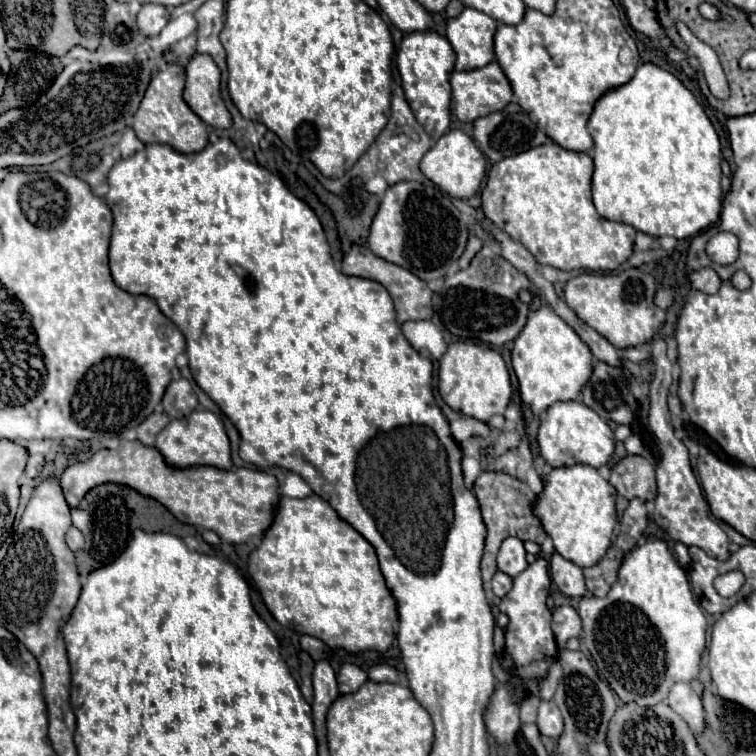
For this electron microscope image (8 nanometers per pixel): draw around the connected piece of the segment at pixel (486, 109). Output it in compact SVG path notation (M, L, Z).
M493 60L483 68L475 70L463 70L463 72L453 72L451 74L451 96L453 96L453 112L461 122L473 122L475 118L481 118L485 114L501 110L505 104L511 102L513 90L499 68L499 64Z

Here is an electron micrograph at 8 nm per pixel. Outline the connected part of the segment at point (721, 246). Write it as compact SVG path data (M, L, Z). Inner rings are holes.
M717 232L709 242L707 242L707 256L715 264L731 264L737 260L737 246L739 240L731 232Z

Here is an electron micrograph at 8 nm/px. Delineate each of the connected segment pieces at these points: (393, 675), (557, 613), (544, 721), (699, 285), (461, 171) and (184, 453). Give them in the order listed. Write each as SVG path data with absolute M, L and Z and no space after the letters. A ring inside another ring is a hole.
M379 664L369 668L369 678L373 682L399 682L399 672L389 664Z
M559 606L553 610L553 632L559 648L567 646L569 638L581 636L581 618L575 608L571 606Z
M551 700L551 702L541 702L539 706L539 716L537 716L537 726L539 726L539 732L543 736L549 736L549 738L559 738L563 728L565 728L565 722L561 718L561 710L557 708L557 704Z
M701 268L691 274L691 286L705 294L715 294L721 286L721 278L713 268Z
M449 130L421 158L421 172L443 192L457 198L471 198L485 176L485 156L463 130Z
M193 410L193 414L171 420L157 436L155 446L165 456L167 464L171 466L215 466L215 468L231 468L231 454L229 454L229 438L225 434L223 422L209 410Z

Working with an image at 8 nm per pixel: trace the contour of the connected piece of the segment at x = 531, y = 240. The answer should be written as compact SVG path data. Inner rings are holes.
M545 142L545 146L535 146L533 150L525 150L525 154L515 154L493 164L487 176L487 186L481 194L481 208L487 220L491 220L499 230L505 230L505 234L509 234L515 242L521 242L543 266L549 264L561 270L589 268L611 272L631 256L635 228L597 214L591 202L591 174L593 160L589 154L571 152L557 146L555 142Z

